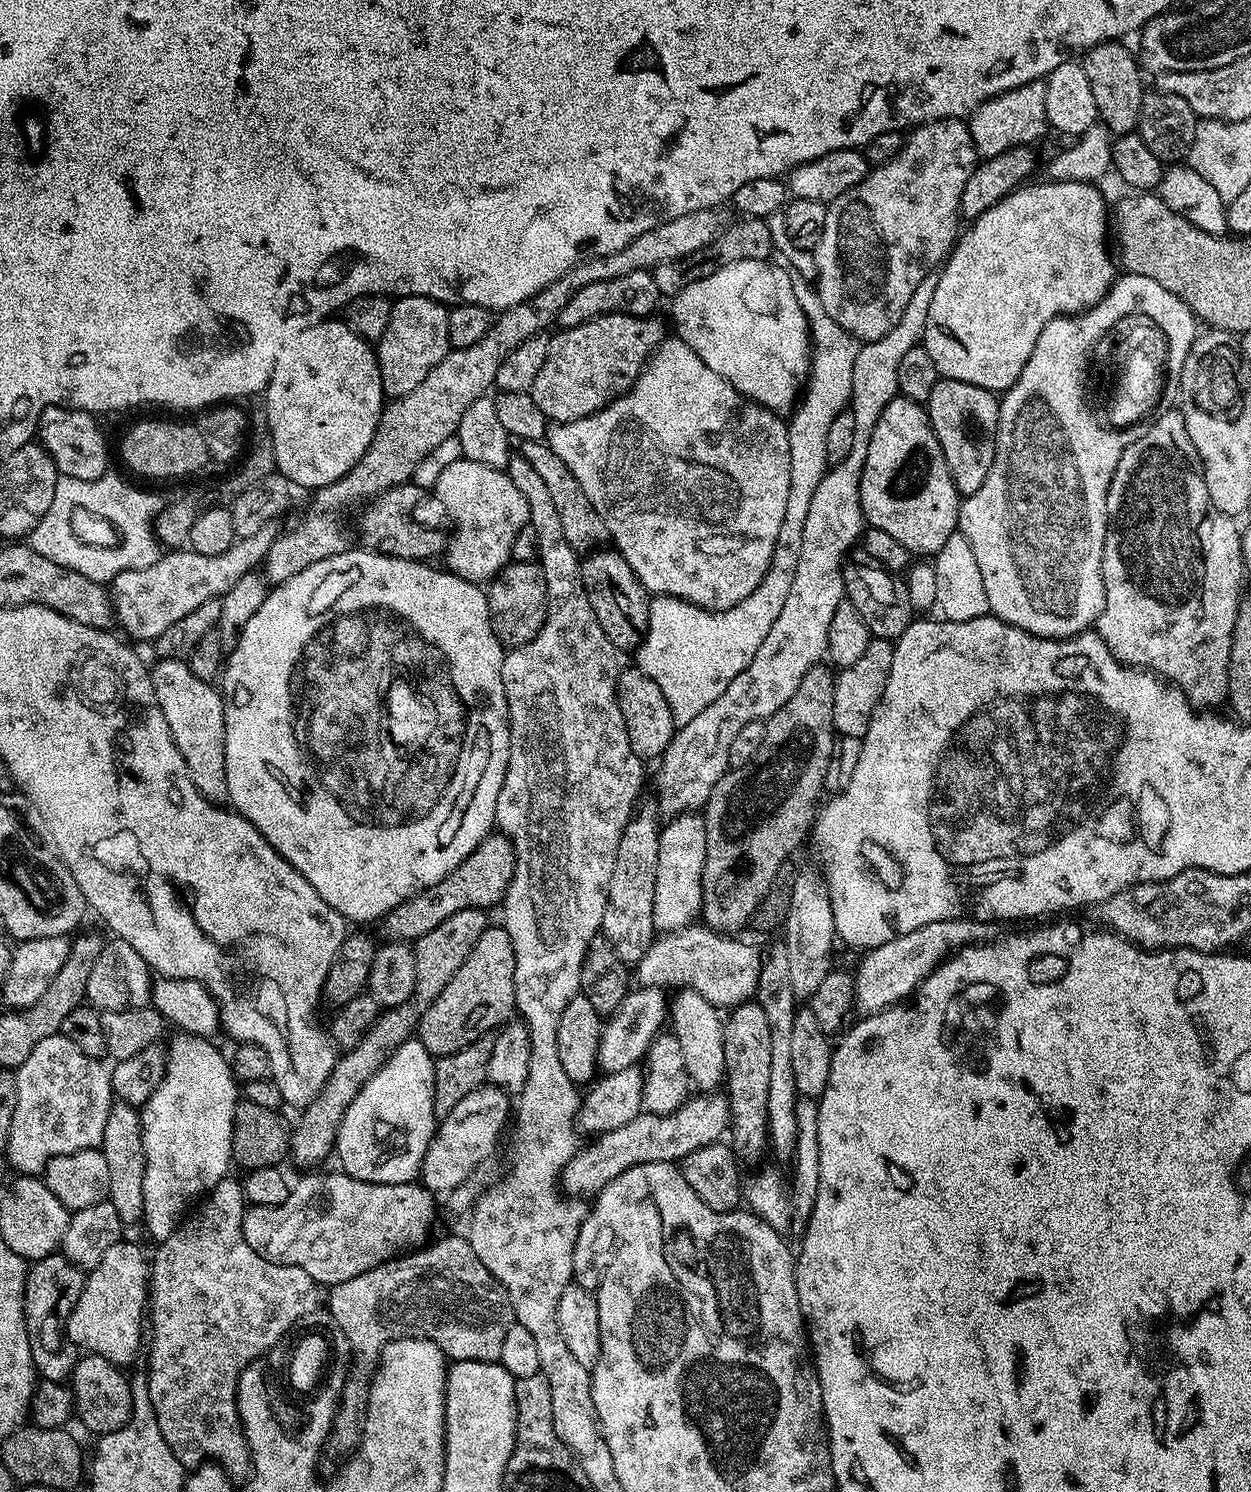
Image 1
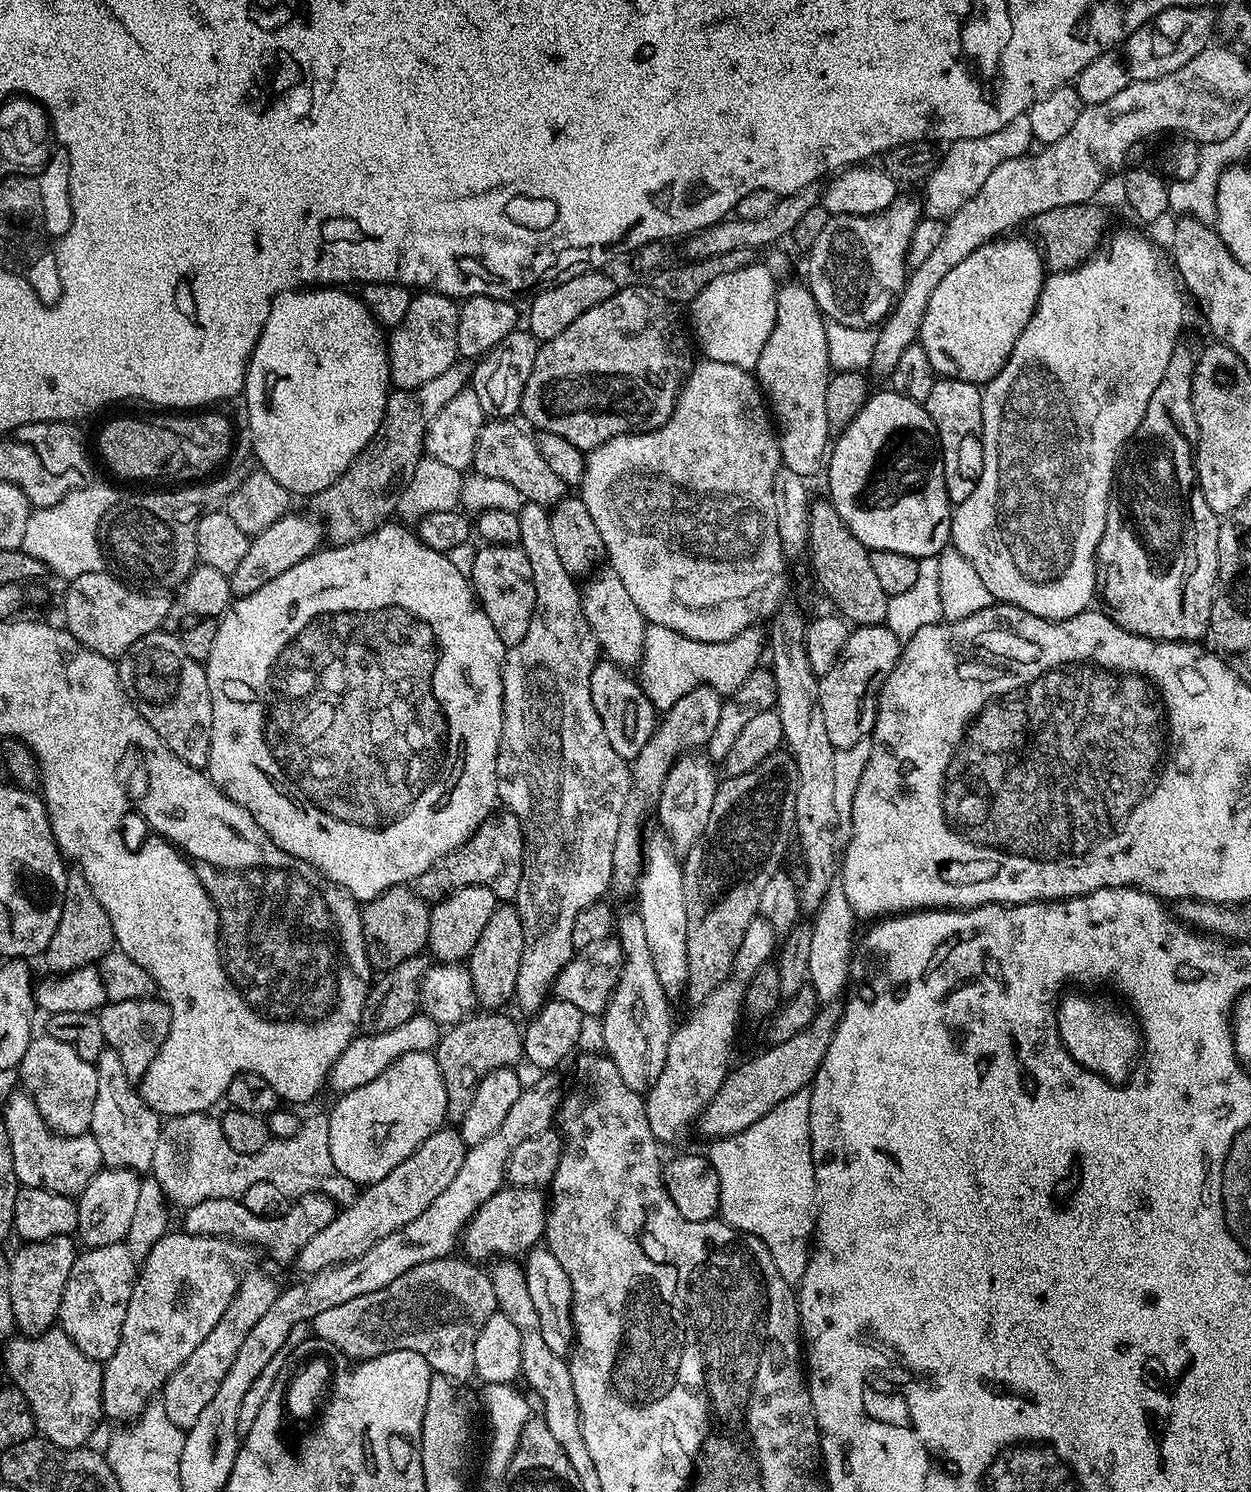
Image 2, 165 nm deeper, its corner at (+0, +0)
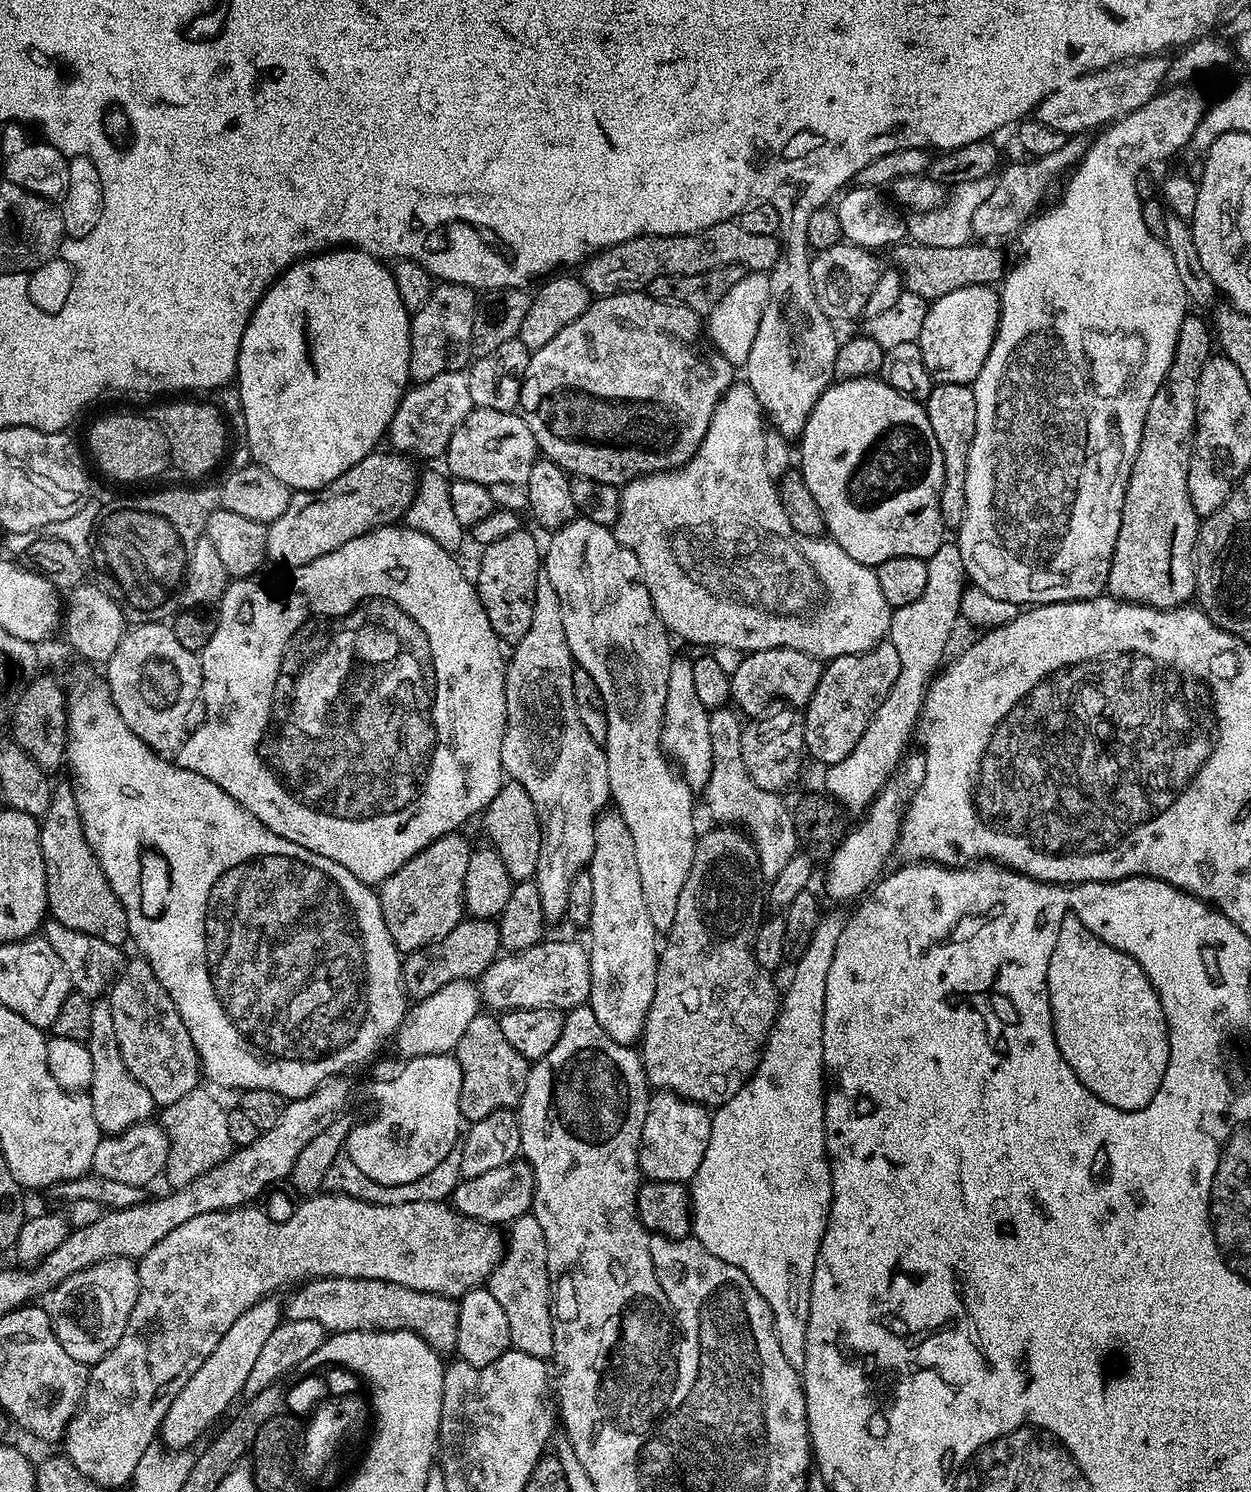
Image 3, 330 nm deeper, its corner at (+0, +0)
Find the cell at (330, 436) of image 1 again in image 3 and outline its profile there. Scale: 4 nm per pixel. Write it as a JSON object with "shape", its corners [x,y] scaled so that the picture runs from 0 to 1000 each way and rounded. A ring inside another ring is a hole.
{"shape":[[[269,165],[265,168],[257,168],[252,170],[247,170],[242,174],[237,175],[232,178],[227,182],[226,185],[221,186],[213,193],[211,194],[211,198],[205,204],[201,212],[198,214],[197,221],[193,224],[193,232],[190,237],[190,243],[189,243],[188,257],[192,261],[193,267],[193,275],[197,275],[197,300],[201,302],[201,308],[208,313],[212,314],[216,318],[219,318],[219,320],[222,320],[222,323],[229,323],[229,326],[238,330],[253,330],[255,327],[260,327],[264,323],[267,323],[267,320],[270,320],[273,318],[277,318],[277,315],[280,315],[280,312],[283,312],[286,310],[289,310],[289,307],[293,307],[297,303],[301,302],[303,295],[308,294],[312,283],[315,280],[315,275],[318,275],[320,267],[328,259],[328,221],[329,221],[329,213],[325,208],[325,205],[321,202],[321,199],[318,198],[318,192],[315,192],[315,186],[313,186],[313,179],[309,176],[305,176],[301,172],[297,172],[294,169],[289,169],[284,166],[277,165]]]}

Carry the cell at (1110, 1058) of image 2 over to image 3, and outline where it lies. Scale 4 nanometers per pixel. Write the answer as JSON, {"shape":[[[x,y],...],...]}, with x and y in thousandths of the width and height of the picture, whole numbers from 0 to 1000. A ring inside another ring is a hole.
{"shape":[[[854,613],[849,618],[836,650],[838,668],[841,678],[841,690],[849,709],[859,720],[881,739],[906,745],[914,743],[930,727],[935,709],[935,696],[927,666],[911,644],[898,635],[887,634],[861,614]]]}

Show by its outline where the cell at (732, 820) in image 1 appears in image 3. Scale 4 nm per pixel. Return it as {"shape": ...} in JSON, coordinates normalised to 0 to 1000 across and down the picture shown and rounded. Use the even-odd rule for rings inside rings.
{"shape":[[[569,554],[566,558],[560,560],[556,564],[555,570],[555,578],[552,586],[548,588],[548,594],[545,594],[545,599],[542,599],[542,611],[539,612],[539,618],[535,621],[532,625],[534,633],[528,635],[526,638],[524,645],[524,660],[523,661],[523,672],[520,672],[520,677],[516,680],[515,686],[515,692],[512,694],[510,698],[510,704],[512,710],[515,712],[515,719],[518,723],[519,727],[522,730],[529,732],[538,732],[540,735],[545,735],[546,737],[552,737],[555,740],[561,740],[567,743],[572,744],[576,740],[580,739],[593,728],[601,722],[604,718],[608,708],[611,706],[611,699],[614,698],[616,690],[619,688],[620,681],[624,679],[624,666],[620,665],[617,660],[618,655],[612,651],[604,644],[604,640],[601,639],[601,631],[596,629],[597,626],[604,625],[608,621],[608,617],[612,613],[612,601],[609,597],[609,585],[604,567],[600,560],[597,558],[588,554]]]}

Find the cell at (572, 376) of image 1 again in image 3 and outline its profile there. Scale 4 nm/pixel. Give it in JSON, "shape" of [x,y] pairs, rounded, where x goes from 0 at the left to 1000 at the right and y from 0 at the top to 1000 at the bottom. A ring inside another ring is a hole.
{"shape":[[[517,195],[495,196],[490,198],[480,198],[474,200],[465,213],[456,216],[456,218],[449,218],[436,232],[424,237],[420,245],[420,251],[416,262],[416,273],[419,282],[424,286],[424,291],[427,291],[429,301],[437,308],[441,308],[457,319],[472,320],[475,323],[498,326],[504,322],[512,319],[519,319],[520,316],[536,316],[544,314],[555,307],[560,297],[564,294],[568,283],[571,280],[571,275],[574,269],[580,264],[580,261],[587,256],[587,245],[579,238],[569,231],[566,227],[564,215],[560,210],[556,209],[548,204],[539,204],[536,201],[524,201]]]}

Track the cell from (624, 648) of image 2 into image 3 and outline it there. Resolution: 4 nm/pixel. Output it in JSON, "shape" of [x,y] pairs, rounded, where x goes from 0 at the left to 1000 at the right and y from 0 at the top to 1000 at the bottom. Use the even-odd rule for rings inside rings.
{"shape":[[[461,347],[444,355],[440,359],[441,363],[433,370],[433,382],[440,387],[440,393],[443,393],[443,398],[446,398],[449,422],[457,436],[457,442],[472,452],[472,454],[475,454],[483,471],[484,495],[481,501],[488,519],[488,536],[500,554],[504,554],[516,611],[525,625],[531,626],[542,611],[542,599],[545,599],[545,594],[548,594],[558,562],[556,550],[553,548],[555,529],[539,514],[528,497],[532,476],[532,460],[536,457],[536,446],[539,442],[538,430],[524,411],[518,393],[515,392],[510,374],[494,363],[489,354]]]}

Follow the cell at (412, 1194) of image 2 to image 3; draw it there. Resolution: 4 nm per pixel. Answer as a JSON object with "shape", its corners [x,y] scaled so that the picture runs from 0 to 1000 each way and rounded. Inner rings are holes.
{"shape":[[[217,869],[211,869],[197,878],[184,891],[181,891],[177,899],[168,906],[168,910],[165,910],[165,913],[155,920],[152,926],[149,926],[149,929],[140,936],[126,959],[132,970],[137,972],[153,970],[152,968],[155,967],[173,950],[177,951],[181,947],[181,944],[187,937],[194,934],[197,923],[200,921],[210,900],[225,887],[225,874],[219,871],[221,870]]]}

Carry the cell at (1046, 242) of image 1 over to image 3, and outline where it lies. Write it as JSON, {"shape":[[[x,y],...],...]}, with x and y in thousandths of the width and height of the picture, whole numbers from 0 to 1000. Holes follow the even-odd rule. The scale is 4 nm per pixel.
{"shape":[[[788,190],[769,192],[769,194],[759,194],[759,197],[753,197],[753,200],[744,202],[734,230],[737,241],[745,249],[746,255],[748,257],[776,258],[788,243],[788,237],[791,237],[799,215],[799,195]]]}

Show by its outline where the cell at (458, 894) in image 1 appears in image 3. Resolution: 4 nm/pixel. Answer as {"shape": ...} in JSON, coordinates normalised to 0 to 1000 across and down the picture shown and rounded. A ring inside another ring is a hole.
{"shape":[[[410,523],[400,525],[398,532],[395,532],[392,538],[387,541],[386,550],[387,558],[390,560],[389,565],[396,569],[401,578],[404,578],[408,588],[411,591],[426,589],[430,580],[430,572],[433,570],[433,556],[427,538],[424,538],[424,532],[420,532],[420,527]]]}

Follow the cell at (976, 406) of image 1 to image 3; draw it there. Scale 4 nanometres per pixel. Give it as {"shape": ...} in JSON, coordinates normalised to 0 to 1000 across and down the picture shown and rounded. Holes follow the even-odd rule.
{"shape":[[[748,257],[742,267],[738,269],[739,277],[743,280],[747,294],[750,294],[750,302],[753,302],[755,322],[751,329],[751,344],[755,355],[767,355],[772,347],[772,315],[775,299],[779,296],[779,288],[782,283],[782,272],[773,257]]]}

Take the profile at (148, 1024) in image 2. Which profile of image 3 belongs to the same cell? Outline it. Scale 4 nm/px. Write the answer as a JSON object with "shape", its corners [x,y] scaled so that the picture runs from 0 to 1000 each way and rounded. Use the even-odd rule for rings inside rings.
{"shape":[[[114,642],[100,643],[96,651],[90,658],[90,662],[86,666],[85,670],[88,677],[91,680],[91,693],[94,696],[94,704],[98,706],[98,712],[101,712],[101,717],[117,731],[120,731],[122,741],[129,743],[142,739],[145,733],[159,729],[161,727],[161,716],[160,715],[160,707],[157,706],[155,698],[142,680],[142,674],[133,666],[129,658],[123,653],[123,650]]]}

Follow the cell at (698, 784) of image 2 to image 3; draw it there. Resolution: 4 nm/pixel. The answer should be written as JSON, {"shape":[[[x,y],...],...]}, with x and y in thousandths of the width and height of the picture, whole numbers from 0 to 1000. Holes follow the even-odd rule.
{"shape":[[[538,442],[536,446],[536,457],[532,460],[532,476],[529,487],[529,500],[539,510],[547,523],[555,529],[561,529],[568,521],[569,503],[568,503],[567,475],[561,473],[558,462],[555,462],[555,449],[553,442]]]}

